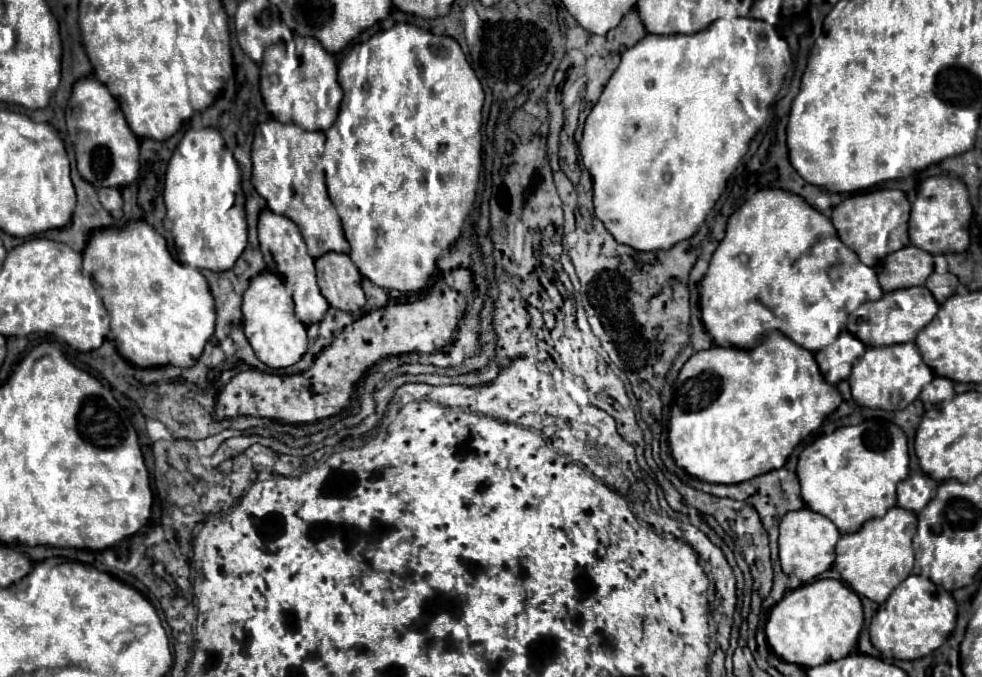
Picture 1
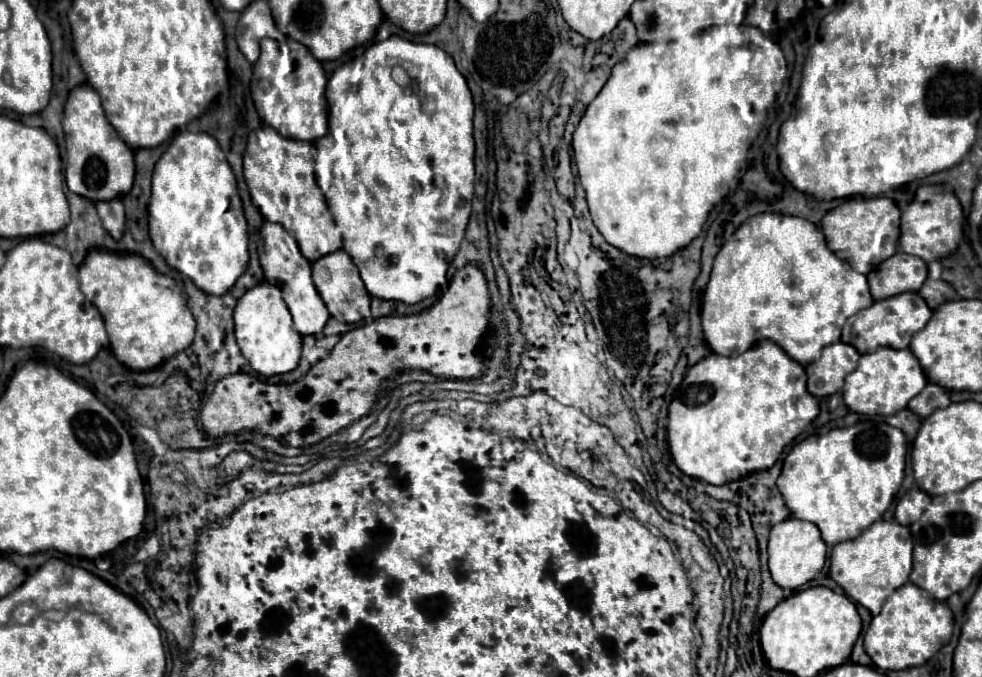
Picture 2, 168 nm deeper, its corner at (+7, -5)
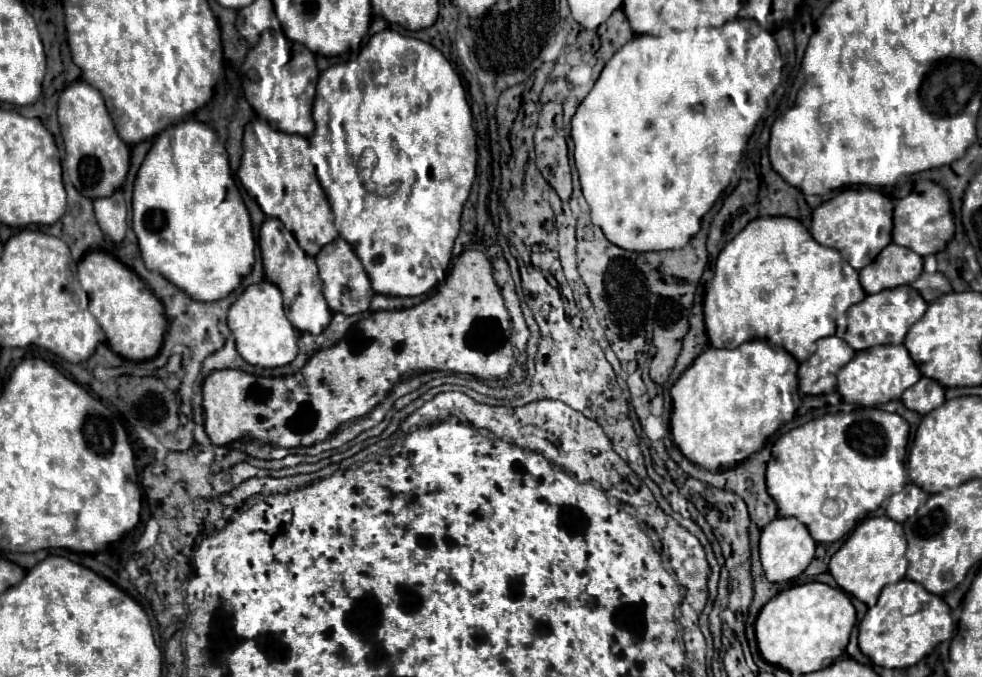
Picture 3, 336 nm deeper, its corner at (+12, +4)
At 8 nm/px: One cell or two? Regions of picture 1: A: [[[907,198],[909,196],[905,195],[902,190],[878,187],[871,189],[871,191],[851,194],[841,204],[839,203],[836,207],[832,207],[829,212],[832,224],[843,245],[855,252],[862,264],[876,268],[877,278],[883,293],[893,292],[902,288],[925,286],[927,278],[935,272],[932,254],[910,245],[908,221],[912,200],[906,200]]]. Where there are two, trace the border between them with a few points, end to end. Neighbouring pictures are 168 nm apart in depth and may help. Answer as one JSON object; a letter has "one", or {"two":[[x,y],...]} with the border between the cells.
{"A":{"two":[[909,245],[890,252],[876,268]]}}

